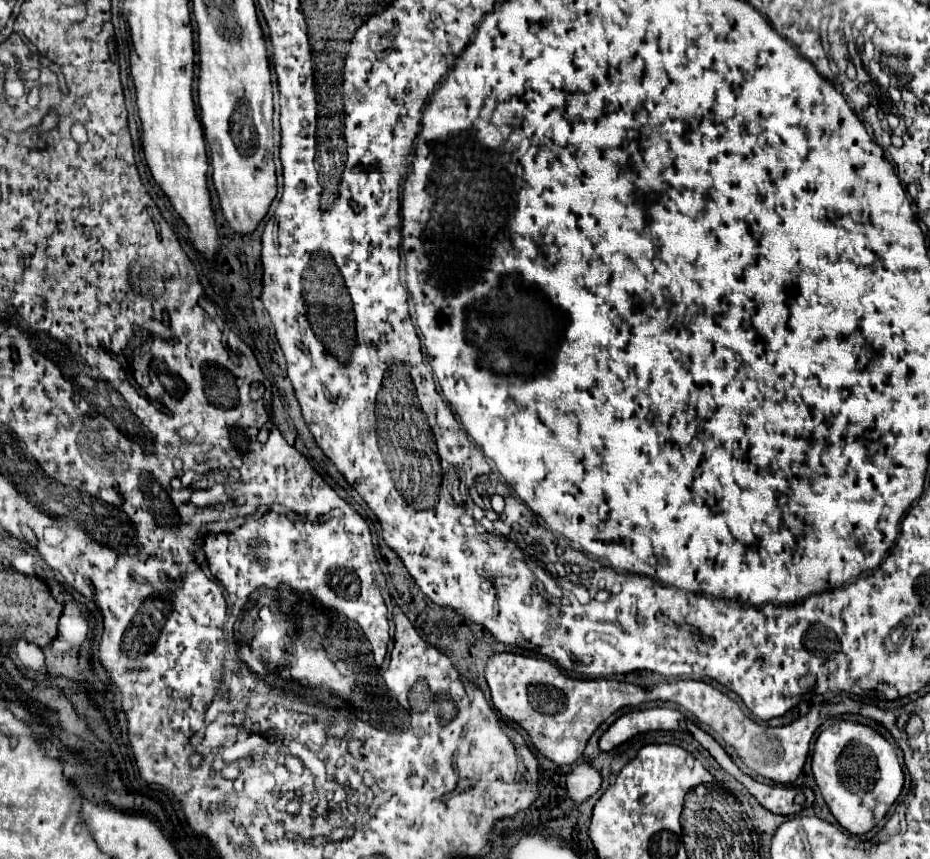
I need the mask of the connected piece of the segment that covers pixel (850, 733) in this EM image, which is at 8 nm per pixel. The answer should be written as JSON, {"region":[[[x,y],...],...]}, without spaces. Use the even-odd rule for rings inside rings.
{"region":[[[842,719],[826,727],[816,739],[812,773],[830,813],[852,835],[862,835],[874,829],[898,799],[904,785],[904,771],[894,747],[872,727]]]}

